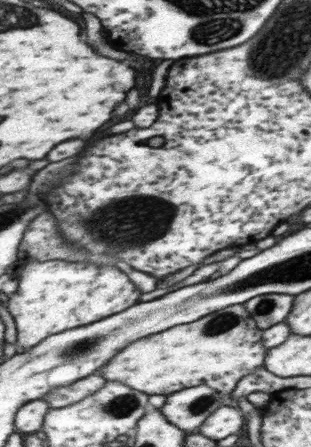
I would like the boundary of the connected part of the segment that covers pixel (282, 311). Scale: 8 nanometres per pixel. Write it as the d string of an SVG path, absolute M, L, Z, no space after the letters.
M269 293L255 296L243 306L255 317L258 325L265 331L287 320L294 306L295 296L291 294Z

